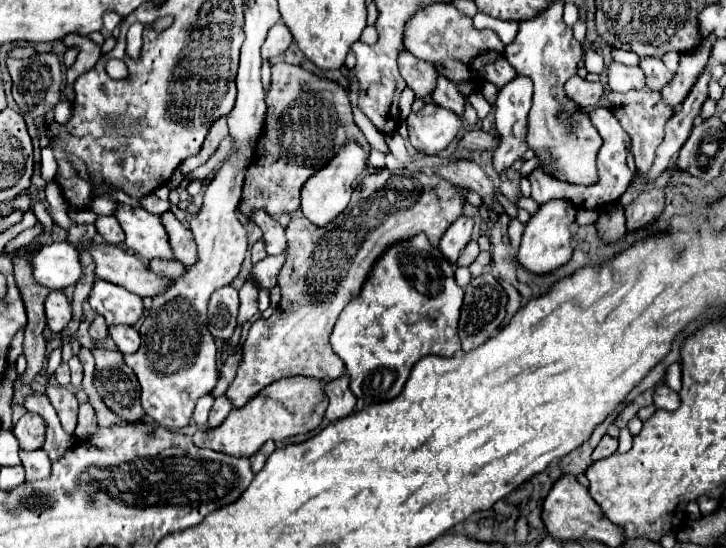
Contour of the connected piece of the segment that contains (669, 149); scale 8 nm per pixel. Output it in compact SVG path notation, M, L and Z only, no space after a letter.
M710 66L704 68L704 72L698 76L696 84L692 86L686 100L680 104L678 112L666 122L666 136L664 142L658 146L656 162L652 164L652 170L646 174L648 178L658 178L674 160L674 154L678 156L682 144L688 140L690 130L694 126L694 118L700 114L700 108L704 100L708 98L708 80L710 80Z

